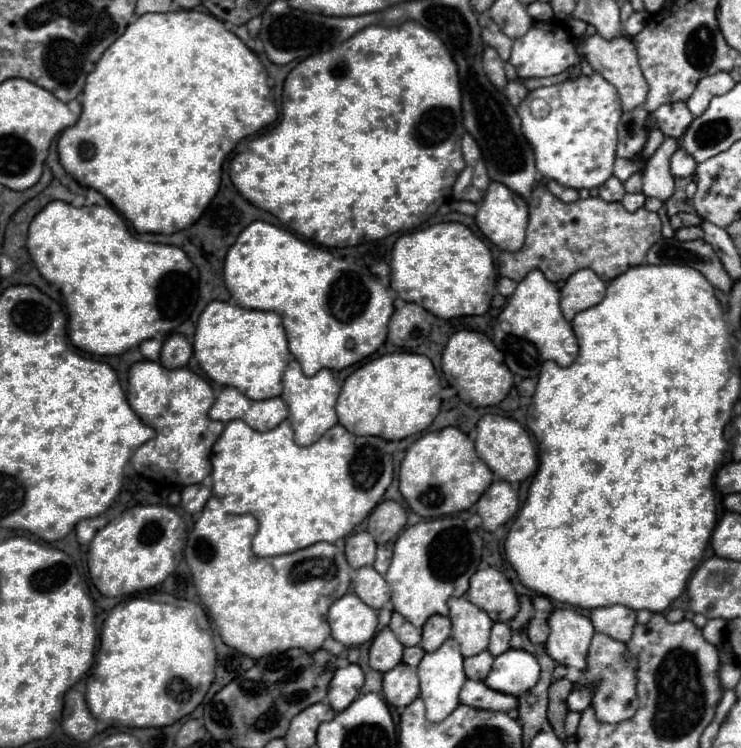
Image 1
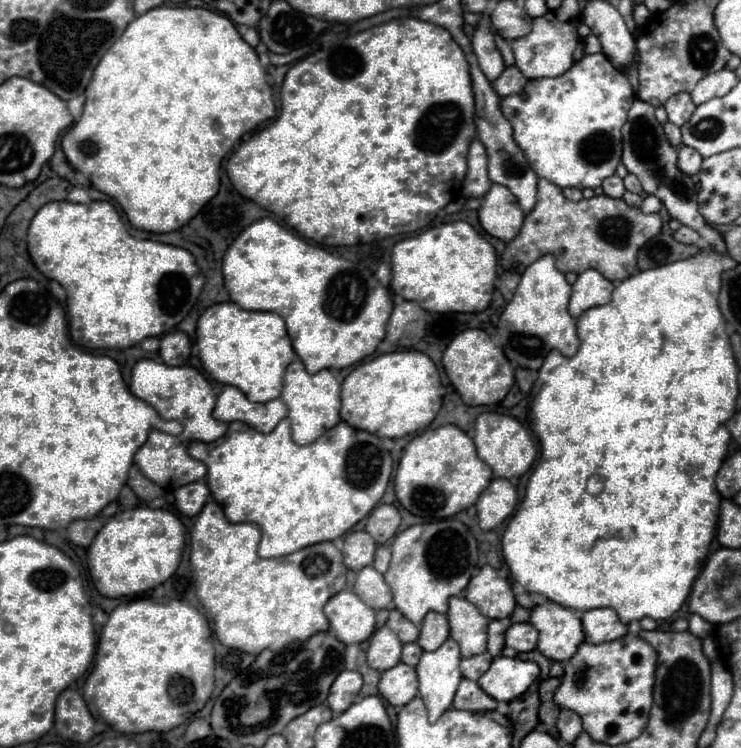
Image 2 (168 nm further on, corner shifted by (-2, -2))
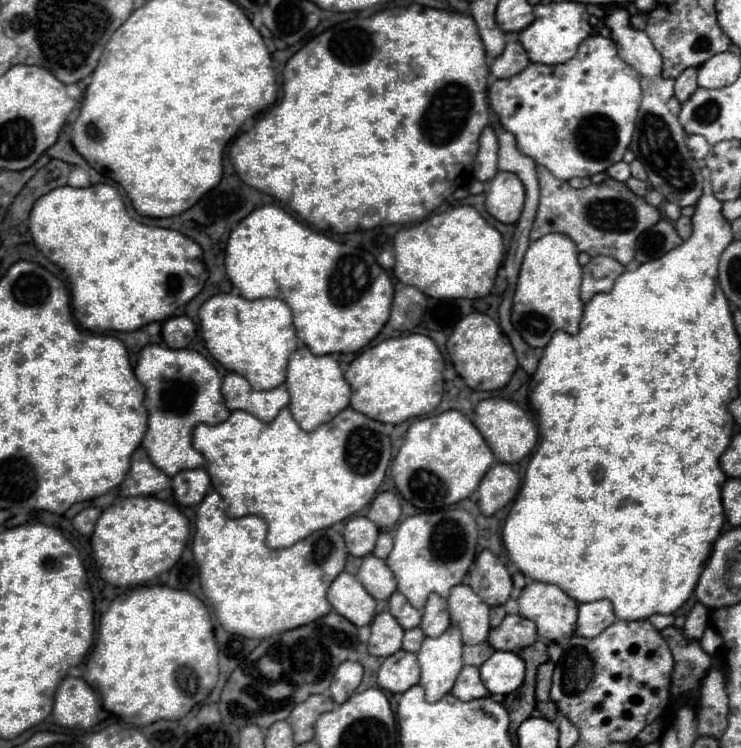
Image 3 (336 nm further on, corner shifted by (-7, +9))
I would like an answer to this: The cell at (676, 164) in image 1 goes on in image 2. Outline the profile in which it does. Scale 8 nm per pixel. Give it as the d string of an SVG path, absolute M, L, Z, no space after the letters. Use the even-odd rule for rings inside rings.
M681 146L679 148L679 168L685 172L685 174L697 174L699 168L701 168L701 154L695 150L695 148L689 148L689 146Z

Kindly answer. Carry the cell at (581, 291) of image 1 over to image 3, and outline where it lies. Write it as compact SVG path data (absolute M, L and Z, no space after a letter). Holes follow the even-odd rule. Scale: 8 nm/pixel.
M592 257L588 265L584 265L584 275L582 275L582 287L580 287L580 299L588 303L592 295L596 293L606 293L612 289L614 281L618 275L626 271L624 265L620 265L612 257Z

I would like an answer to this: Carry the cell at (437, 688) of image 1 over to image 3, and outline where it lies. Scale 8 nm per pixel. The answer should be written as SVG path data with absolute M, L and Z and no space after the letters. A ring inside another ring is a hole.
M448 627L440 637L432 639L426 637L420 653L418 663L422 669L420 685L426 691L426 701L440 701L448 695L462 671L462 639L458 627Z

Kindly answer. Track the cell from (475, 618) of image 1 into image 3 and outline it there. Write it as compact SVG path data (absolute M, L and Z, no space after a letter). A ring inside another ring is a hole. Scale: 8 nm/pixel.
M456 585L450 591L448 611L452 625L462 631L464 645L478 645L488 639L490 607L468 585Z

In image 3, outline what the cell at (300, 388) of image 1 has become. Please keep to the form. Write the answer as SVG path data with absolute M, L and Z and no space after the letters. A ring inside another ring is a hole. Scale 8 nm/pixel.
M300 347L290 355L286 380L282 385L286 385L290 393L288 407L304 431L314 431L318 425L332 421L342 409L348 407L352 393L348 381L344 379L340 363L332 355L316 357L310 353L308 347Z

